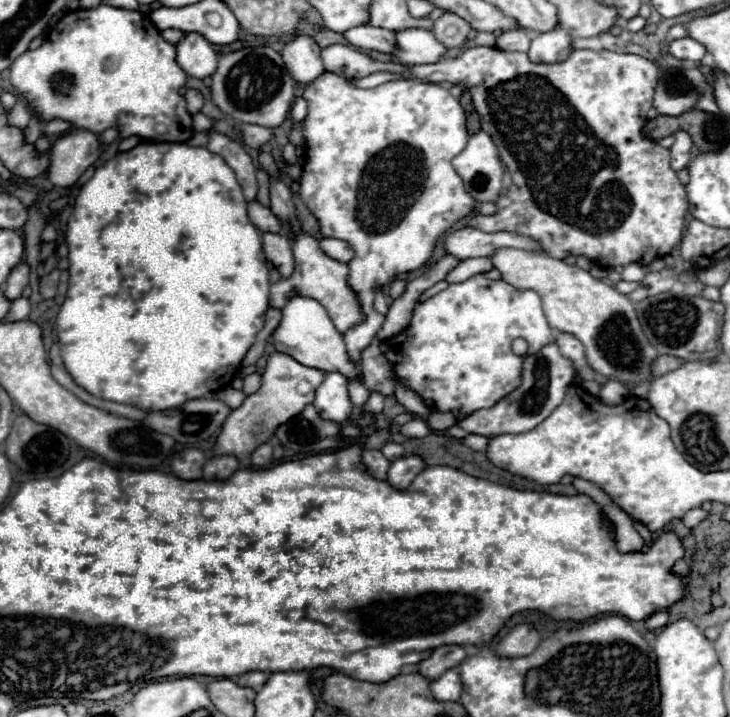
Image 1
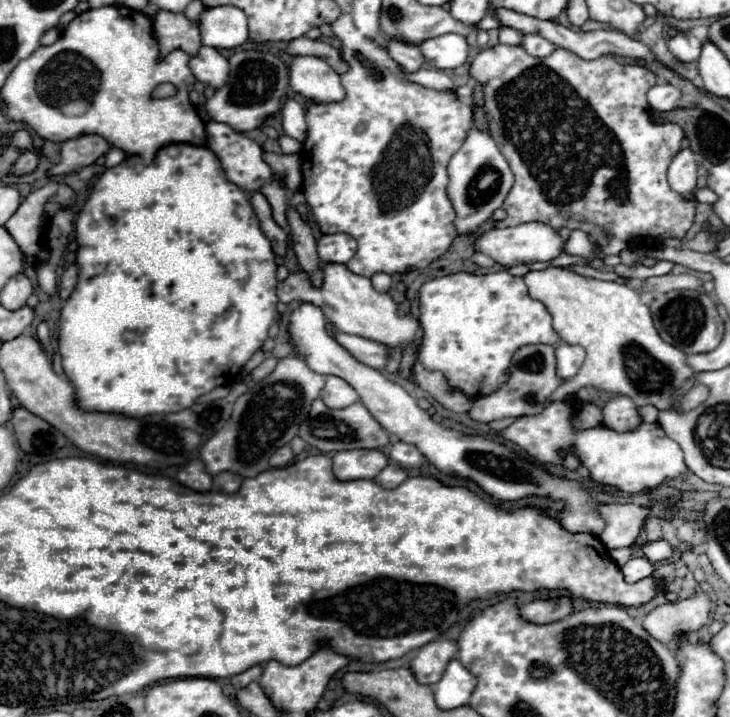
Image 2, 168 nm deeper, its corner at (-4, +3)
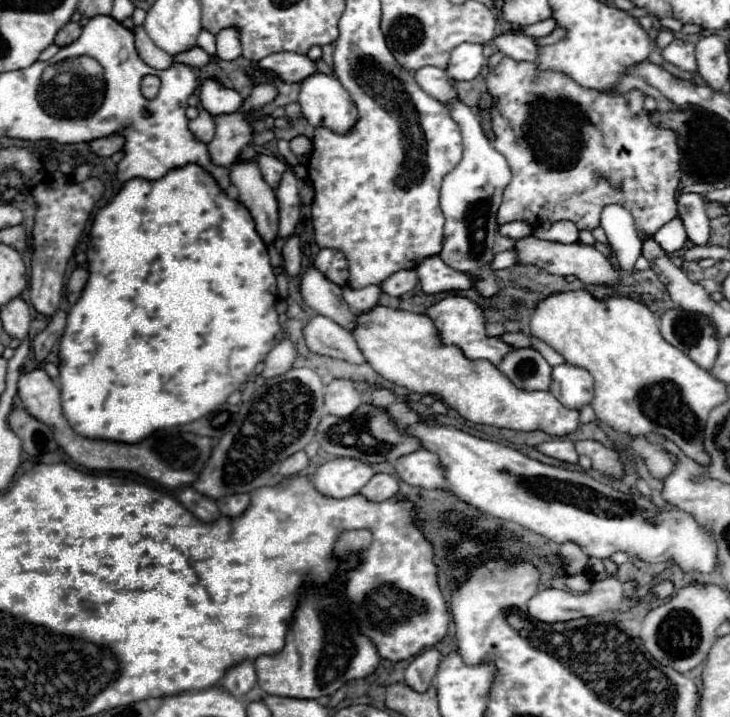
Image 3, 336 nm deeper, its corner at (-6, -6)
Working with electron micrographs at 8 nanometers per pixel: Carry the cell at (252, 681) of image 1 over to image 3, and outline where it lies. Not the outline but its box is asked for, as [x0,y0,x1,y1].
[220,661,258,697]

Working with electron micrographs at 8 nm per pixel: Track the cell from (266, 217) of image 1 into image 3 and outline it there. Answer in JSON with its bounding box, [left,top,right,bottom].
[276,173,300,237]

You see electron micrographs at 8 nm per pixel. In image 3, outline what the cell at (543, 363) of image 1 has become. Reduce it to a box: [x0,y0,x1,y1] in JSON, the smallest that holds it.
[498,349,552,391]

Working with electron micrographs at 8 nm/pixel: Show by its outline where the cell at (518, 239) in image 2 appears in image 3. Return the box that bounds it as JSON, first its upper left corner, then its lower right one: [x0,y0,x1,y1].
[514,235,620,285]

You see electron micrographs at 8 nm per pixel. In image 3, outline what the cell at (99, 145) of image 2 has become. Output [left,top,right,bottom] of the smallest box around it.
[90,135,124,157]

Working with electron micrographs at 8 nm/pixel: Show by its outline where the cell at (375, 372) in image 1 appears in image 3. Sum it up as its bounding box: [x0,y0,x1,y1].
[304,315,366,363]

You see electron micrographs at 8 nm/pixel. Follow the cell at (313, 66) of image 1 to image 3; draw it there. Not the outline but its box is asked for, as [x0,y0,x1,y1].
[298,73,356,133]

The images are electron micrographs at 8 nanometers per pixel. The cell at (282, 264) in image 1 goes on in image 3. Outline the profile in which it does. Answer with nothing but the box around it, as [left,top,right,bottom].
[230,163,278,245]

